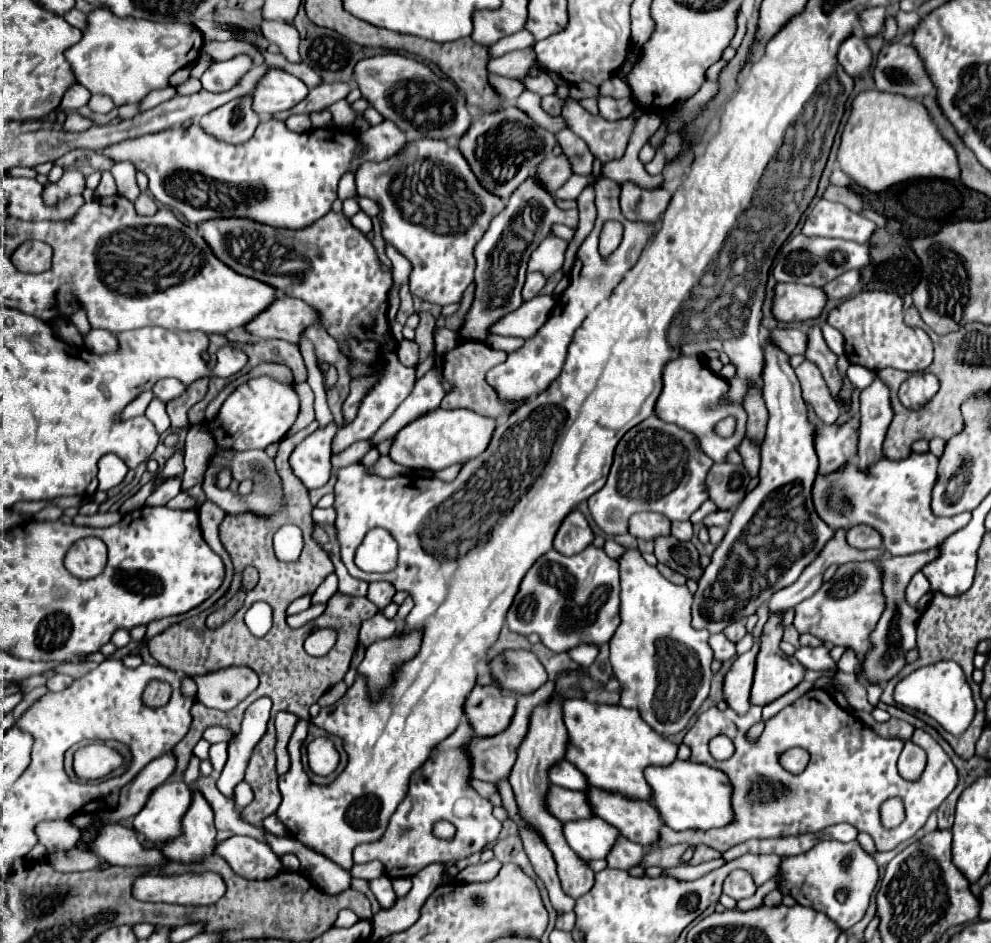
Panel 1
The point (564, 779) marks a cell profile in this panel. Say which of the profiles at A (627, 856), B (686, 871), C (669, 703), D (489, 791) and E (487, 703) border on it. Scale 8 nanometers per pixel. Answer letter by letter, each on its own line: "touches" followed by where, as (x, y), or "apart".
A: apart
B: apart
C: apart
D: apart
E: apart

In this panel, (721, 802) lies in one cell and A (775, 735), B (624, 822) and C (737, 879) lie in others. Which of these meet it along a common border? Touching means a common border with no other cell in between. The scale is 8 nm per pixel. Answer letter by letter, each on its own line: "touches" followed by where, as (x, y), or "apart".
A: touches (731, 801)
B: touches (658, 812)
C: apart

